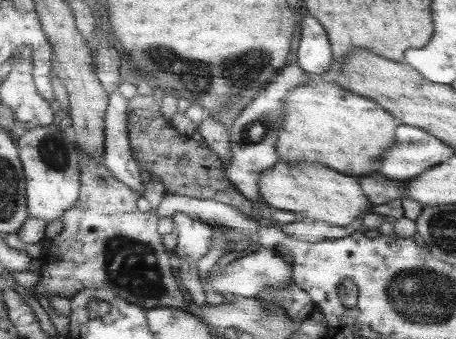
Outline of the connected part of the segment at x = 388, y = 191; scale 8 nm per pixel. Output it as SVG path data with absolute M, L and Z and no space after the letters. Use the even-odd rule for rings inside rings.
M370 173L366 177L360 177L360 183L372 205L382 205L394 199L402 199L408 185L408 181L394 181L382 173Z

